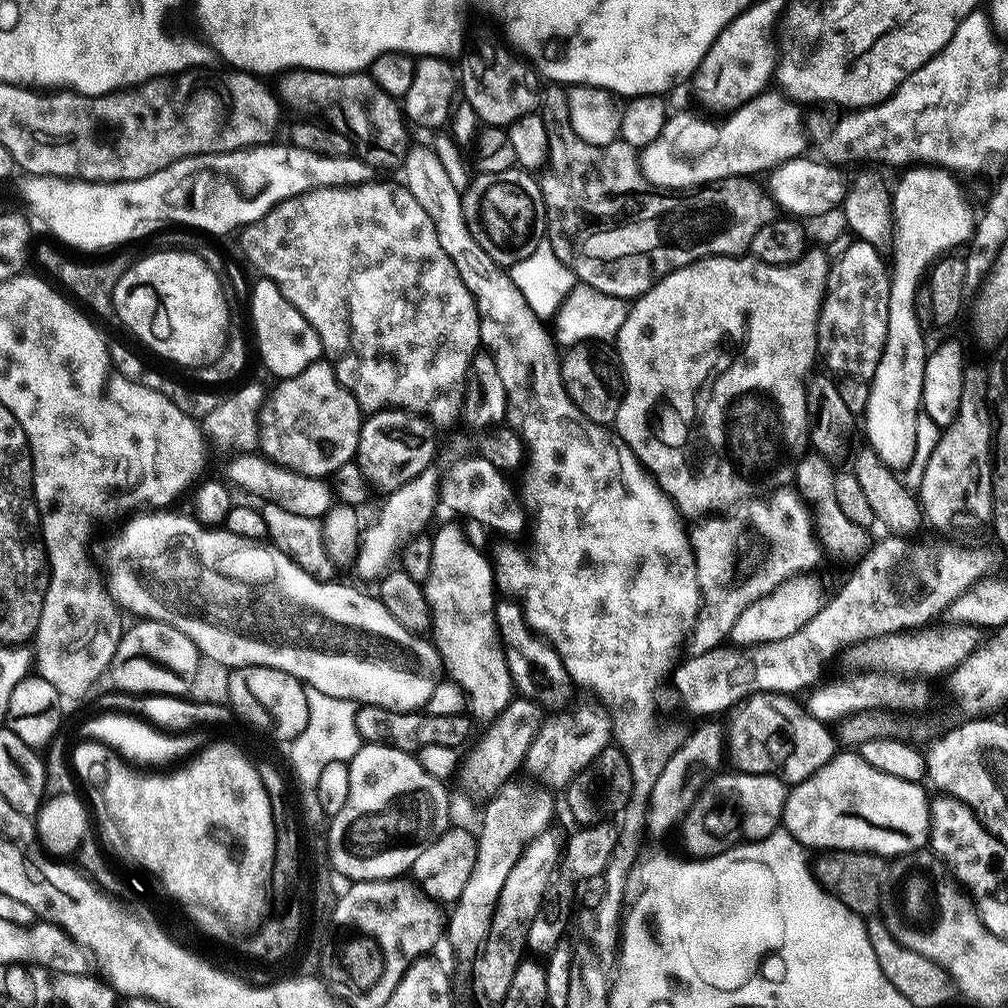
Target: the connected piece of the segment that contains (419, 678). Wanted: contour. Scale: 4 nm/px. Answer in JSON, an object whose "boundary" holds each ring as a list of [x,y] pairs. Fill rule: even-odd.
{"boundary":[[[148,510],[143,514],[135,515],[132,518],[134,520],[129,519],[127,521],[129,524],[117,534],[116,541],[113,542],[112,549],[108,552],[106,584],[112,593],[112,599],[125,613],[133,612],[136,618],[166,622],[170,626],[182,630],[182,634],[186,634],[186,638],[190,638],[190,642],[194,642],[194,646],[205,661],[213,660],[214,663],[221,664],[224,670],[245,668],[246,666],[270,666],[274,670],[282,670],[286,674],[298,678],[301,684],[309,688],[322,690],[322,694],[326,694],[330,698],[354,700],[360,706],[372,704],[376,708],[394,710],[398,714],[414,712],[427,705],[434,690],[441,684],[442,673],[445,671],[440,651],[437,650],[431,639],[406,630],[406,626],[402,626],[398,622],[398,618],[394,618],[394,614],[390,614],[390,610],[386,610],[379,595],[372,593],[371,596],[368,592],[359,592],[358,589],[351,588],[348,584],[318,581],[310,574],[306,574],[306,570],[302,570],[302,566],[295,564],[289,556],[282,554],[282,550],[273,548],[264,542],[247,540],[246,537],[234,534],[223,526],[205,528],[196,521],[195,515],[178,516],[174,513],[166,510]]]}

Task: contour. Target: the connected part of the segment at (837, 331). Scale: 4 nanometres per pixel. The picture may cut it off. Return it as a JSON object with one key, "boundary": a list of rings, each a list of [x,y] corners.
{"boundary":[[[853,239],[846,254],[831,261],[816,331],[818,356],[829,373],[871,378],[878,370],[890,314],[890,268],[884,260],[870,242]]]}

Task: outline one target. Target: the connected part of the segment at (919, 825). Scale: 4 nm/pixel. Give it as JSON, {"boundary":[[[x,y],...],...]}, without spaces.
{"boundary":[[[840,750],[830,758],[830,762],[826,762],[826,766],[822,766],[822,770],[810,774],[810,778],[800,784],[791,785],[782,828],[808,850],[875,852],[877,856],[885,858],[905,856],[907,852],[921,851],[929,843],[930,796],[922,789],[920,784],[902,782],[902,778],[893,778],[891,774],[882,774],[882,770],[874,770],[870,762],[860,757],[859,751]]]}

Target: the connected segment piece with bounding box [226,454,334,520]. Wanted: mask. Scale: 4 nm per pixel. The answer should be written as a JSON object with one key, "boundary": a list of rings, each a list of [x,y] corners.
{"boundary":[[[236,454],[229,460],[232,461],[228,464],[227,483],[257,496],[264,504],[282,506],[282,510],[290,510],[290,514],[302,514],[302,518],[315,520],[327,516],[329,508],[333,507],[334,497],[327,479],[291,472],[263,454]]]}

